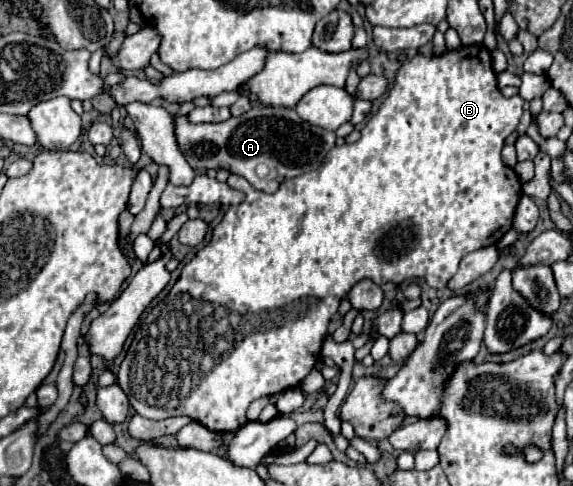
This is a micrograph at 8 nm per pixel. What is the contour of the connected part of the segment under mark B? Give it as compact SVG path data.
M463 45L461 49L445 51L443 55L417 53L399 67L395 81L387 91L387 97L381 103L379 111L361 129L359 141L345 143L343 147L333 147L319 169L285 181L277 193L261 193L253 189L243 177L229 175L227 185L231 189L243 191L247 195L245 201L241 205L231 205L227 209L223 221L213 229L211 241L203 249L199 249L189 263L183 265L181 277L171 287L169 295L163 301L159 301L141 321L139 329L135 331L133 343L121 363L119 387L125 391L131 407L145 419L167 419L187 415L193 421L199 421L201 425L217 433L237 431L241 425L247 423L245 411L251 401L297 387L315 367L321 345L327 337L329 321L333 313L337 313L341 301L341 297L337 297L335 293L343 293L345 297L345 293L349 293L349 289L353 287L353 281L361 281L361 277L369 277L377 285L389 281L399 285L415 277L427 279L427 283L435 289L445 289L449 279L457 273L459 261L467 253L497 243L513 227L513 213L521 197L521 181L513 169L505 167L501 151L507 135L511 135L513 129L519 125L521 115L523 99L505 99L501 95L497 87L497 73L493 73L491 51L485 45Z

